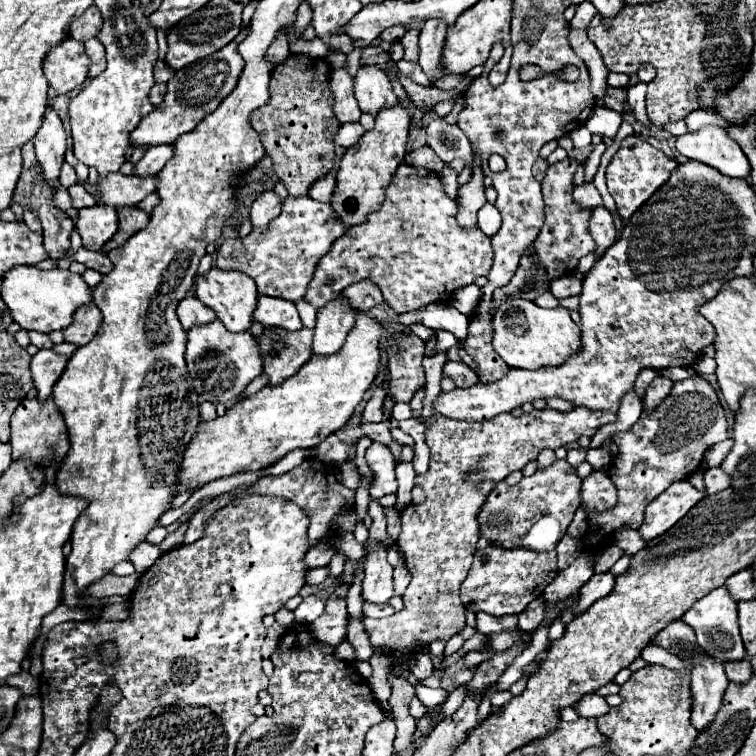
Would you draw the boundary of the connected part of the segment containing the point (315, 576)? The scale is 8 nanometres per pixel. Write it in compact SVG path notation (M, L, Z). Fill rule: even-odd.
M322 567L322 569L308 569L304 581L306 581L306 585L320 585L322 581L326 581L326 577L328 577L328 569L326 567Z

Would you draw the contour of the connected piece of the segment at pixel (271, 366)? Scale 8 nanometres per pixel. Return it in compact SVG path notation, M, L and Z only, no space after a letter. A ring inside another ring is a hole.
M304 327L304 329L302 329L302 331L298 330L298 331L287 331L285 329L282 328L270 328L270 329L276 329L276 331L278 331L278 335L285 335L286 338L284 341L284 345L282 345L282 347L280 347L280 351L276 351L276 349L274 349L274 341L268 341L268 339L262 339L262 341L260 341L260 347L262 347L262 349L260 349L260 351L262 351L262 359L264 359L264 371L262 371L262 375L264 375L264 377L268 377L268 381L270 381L270 385L280 385L280 383L284 383L284 381L286 381L286 379L288 379L288 377L292 377L292 375L294 375L294 373L296 373L296 371L298 371L300 369L300 367L302 367L302 365L304 365L304 363L306 363L306 361L308 361L310 359L310 357L312 356L312 331L310 331L310 329L306 329L306 327Z

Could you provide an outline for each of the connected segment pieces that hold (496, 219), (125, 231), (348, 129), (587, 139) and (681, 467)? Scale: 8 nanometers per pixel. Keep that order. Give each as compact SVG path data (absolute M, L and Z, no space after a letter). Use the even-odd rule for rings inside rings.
M484 205L480 211L478 211L478 227L488 235L492 237L498 227L500 227L500 213L496 209L496 205Z
M122 207L118 209L118 219L120 219L120 225L118 225L118 231L116 235L106 243L106 247L102 249L104 253L114 249L114 247L120 247L130 235L134 235L136 231L144 229L148 225L148 219L150 215L138 207Z
M356 121L356 123L342 123L340 125L340 129L338 129L338 133L336 133L336 137L334 137L334 141L338 143L338 145L342 145L342 147L352 147L352 145L356 145L358 143L358 139L362 137L362 133L364 133L364 127Z
M584 125L582 127L578 127L578 129L575 129L572 133L569 133L569 136L573 141L575 149L580 151L591 150L592 134Z
M700 375L676 381L670 395L656 407L652 415L642 413L638 423L634 423L628 431L614 435L612 441L620 451L612 459L614 467L608 475L618 489L618 505L610 511L590 515L590 523L604 527L606 535L624 525L638 529L644 519L646 505L674 481L688 479L688 475L698 469L704 451L726 437L728 427L724 409L710 381Z

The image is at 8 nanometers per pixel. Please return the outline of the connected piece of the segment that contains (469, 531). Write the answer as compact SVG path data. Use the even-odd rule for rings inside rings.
M574 407L568 413L556 411L556 409L534 409L532 413L522 413L520 417L514 417L512 413L496 415L490 421L454 421L440 413L434 413L432 417L412 415L420 423L426 425L424 439L430 447L430 469L424 475L416 475L416 485L424 489L426 499L418 505L410 503L402 509L402 533L398 537L398 547L402 551L405 565L412 575L412 581L402 595L404 609L396 611L394 615L386 619L360 619L364 625L364 631L372 643L374 649L388 649L394 659L406 657L408 653L430 645L432 641L448 641L452 639L460 629L466 625L466 607L458 599L460 583L464 581L466 571L472 563L472 553L476 551L476 543L480 537L480 523L476 521L476 515L480 513L480 507L484 499L490 495L494 485L502 481L508 473L522 469L526 463L534 461L542 449L558 449L568 443L578 441L580 435L592 437L602 425L614 423L616 415L610 411L592 411L584 407Z

